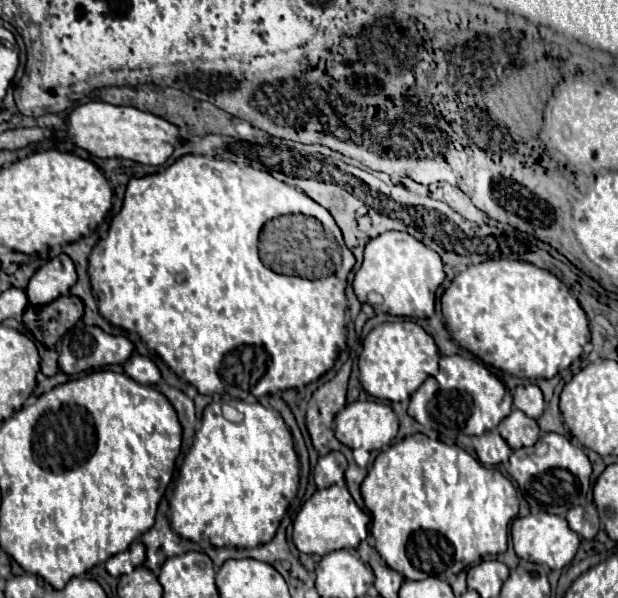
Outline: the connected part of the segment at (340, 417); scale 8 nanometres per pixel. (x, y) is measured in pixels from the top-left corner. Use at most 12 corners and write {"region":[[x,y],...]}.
{"region":[[353,402],[335,416],[347,448],[381,450],[399,430],[385,402]]}

